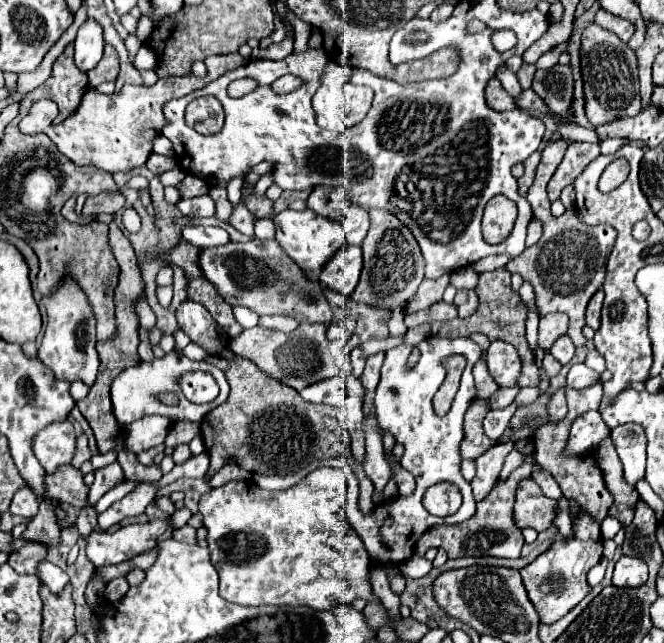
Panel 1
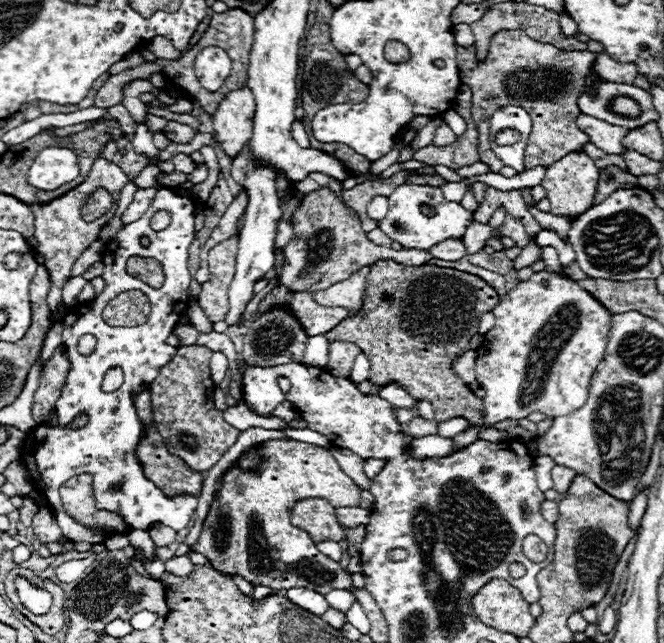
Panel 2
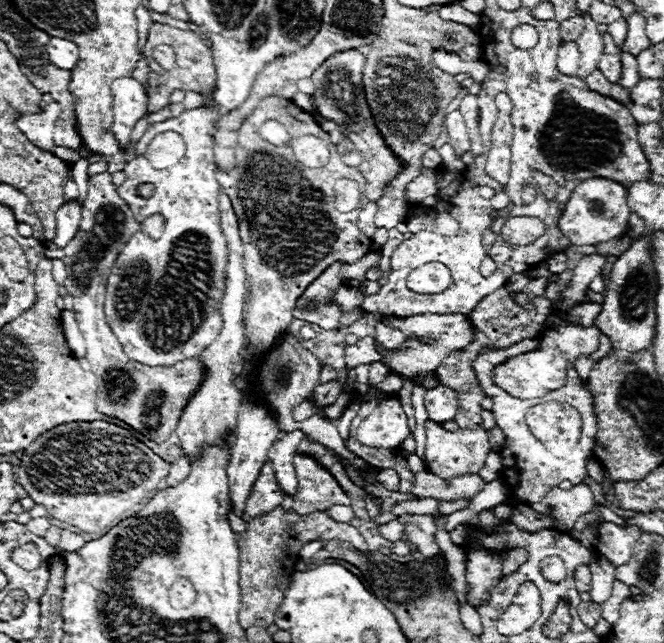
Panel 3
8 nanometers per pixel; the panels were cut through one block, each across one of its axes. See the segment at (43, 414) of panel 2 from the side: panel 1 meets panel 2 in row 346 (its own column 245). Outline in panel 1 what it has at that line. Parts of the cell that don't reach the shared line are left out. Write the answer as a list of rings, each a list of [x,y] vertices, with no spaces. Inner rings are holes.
[[[238,52],[226,56],[210,56],[206,58],[208,74],[204,78],[198,78],[194,74],[178,78],[160,78],[154,86],[124,86],[118,94],[110,96],[100,94],[96,88],[88,88],[76,112],[58,126],[46,128],[46,134],[58,146],[58,150],[78,166],[96,166],[110,174],[120,170],[128,172],[148,160],[152,152],[152,140],[166,124],[166,118],[162,114],[166,100],[182,98],[194,90],[200,90],[210,80],[214,82],[216,78],[242,66],[244,62],[246,58],[242,58]]]

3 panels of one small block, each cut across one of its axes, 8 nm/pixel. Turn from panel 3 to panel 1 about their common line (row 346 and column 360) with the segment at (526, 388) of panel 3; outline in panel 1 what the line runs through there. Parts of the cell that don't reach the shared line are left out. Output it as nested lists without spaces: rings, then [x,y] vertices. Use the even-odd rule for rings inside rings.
[[[316,468],[312,470],[302,482],[294,484],[288,490],[264,490],[256,486],[252,480],[232,480],[220,488],[212,488],[200,498],[200,514],[204,516],[204,526],[208,530],[206,542],[210,550],[210,560],[212,566],[218,570],[220,576],[220,594],[224,600],[242,604],[242,606],[264,606],[264,604],[274,604],[274,606],[310,606],[314,610],[330,610],[338,602],[350,604],[356,598],[364,600],[376,600],[372,594],[372,588],[368,584],[368,558],[366,558],[366,548],[356,530],[348,524],[346,514],[344,514],[344,502],[346,502],[346,476],[342,470],[336,468]]]

